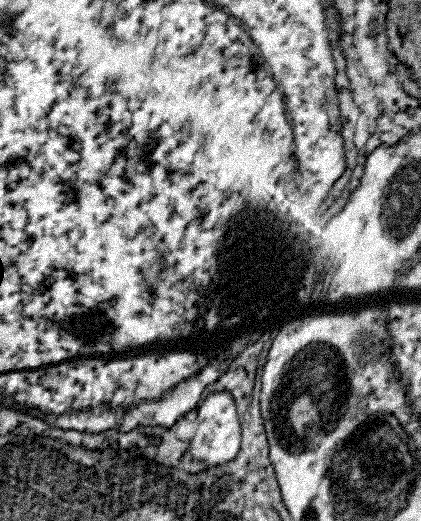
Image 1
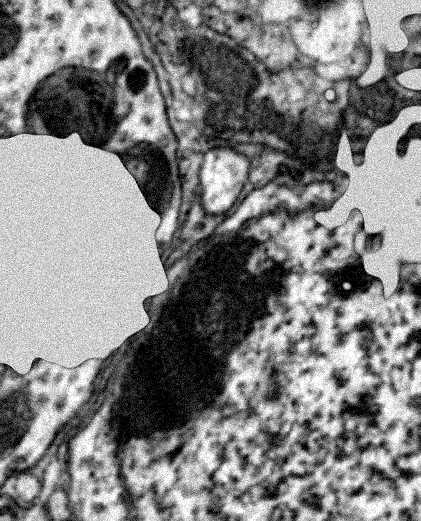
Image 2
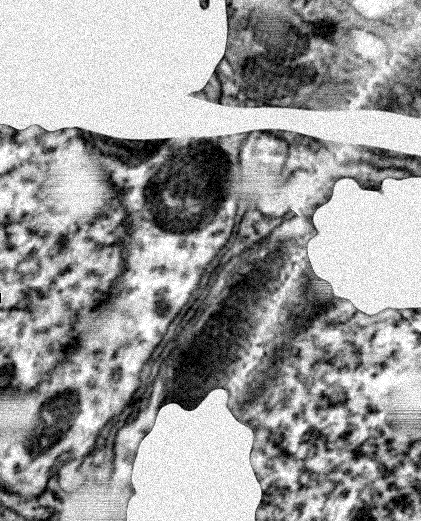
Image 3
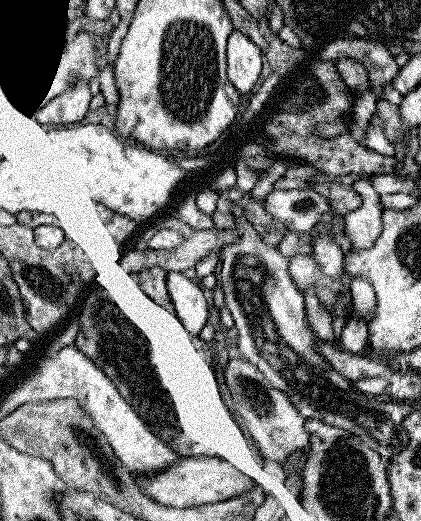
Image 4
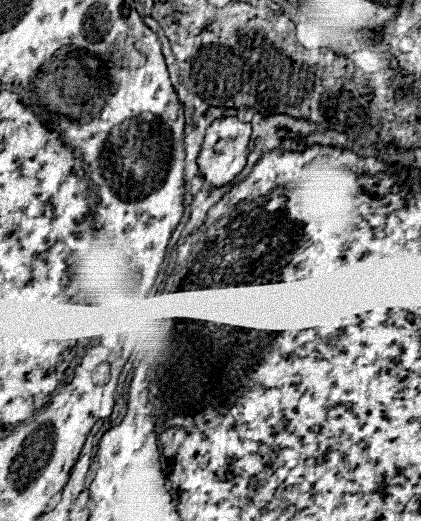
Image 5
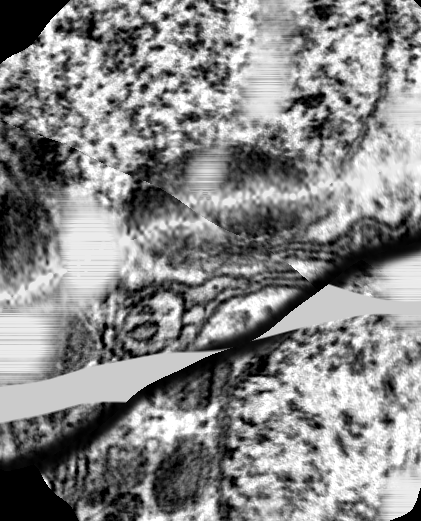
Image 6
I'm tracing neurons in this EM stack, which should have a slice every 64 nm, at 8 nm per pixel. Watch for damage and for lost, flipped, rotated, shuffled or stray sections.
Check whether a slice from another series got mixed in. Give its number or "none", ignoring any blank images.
4

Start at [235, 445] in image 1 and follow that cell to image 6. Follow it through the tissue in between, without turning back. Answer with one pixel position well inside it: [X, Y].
[166, 310]

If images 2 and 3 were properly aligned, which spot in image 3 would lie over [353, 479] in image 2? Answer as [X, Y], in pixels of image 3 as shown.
[401, 492]

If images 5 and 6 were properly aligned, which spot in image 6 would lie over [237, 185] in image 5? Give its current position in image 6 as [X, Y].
[162, 287]

